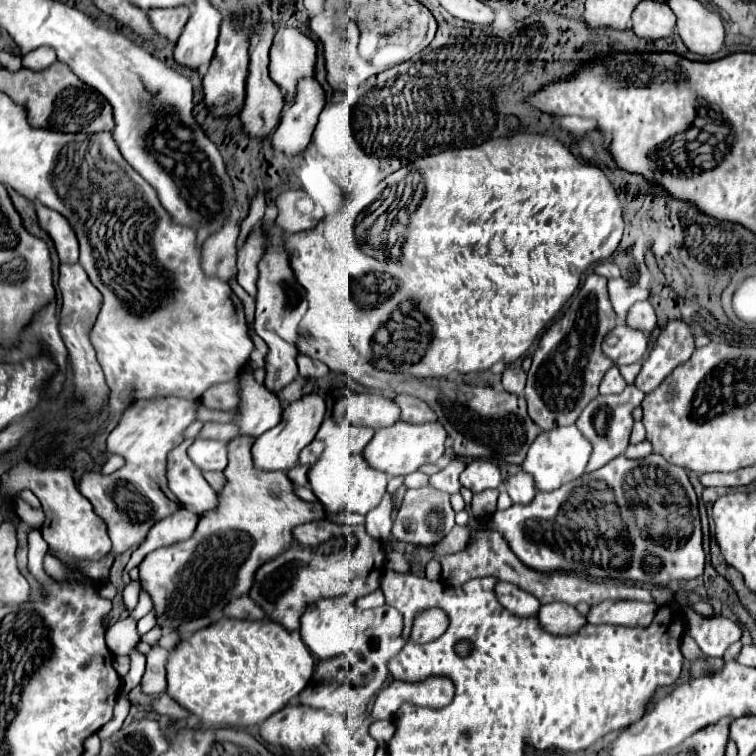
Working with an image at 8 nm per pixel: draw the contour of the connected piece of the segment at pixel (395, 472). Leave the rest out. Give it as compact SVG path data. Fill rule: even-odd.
M398 421L394 427L378 429L372 441L364 447L362 455L372 469L378 469L388 477L398 477L398 475L414 473L422 465L436 463L444 455L444 441L446 441L446 429L440 423L410 425L410 423Z

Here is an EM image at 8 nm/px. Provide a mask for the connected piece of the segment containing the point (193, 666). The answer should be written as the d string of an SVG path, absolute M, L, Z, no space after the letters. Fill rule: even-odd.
M222 617L214 625L192 633L188 639L182 639L170 653L166 663L168 675L166 693L186 711L196 715L202 727L240 729L260 725L268 717L284 709L308 685L312 673L314 673L314 657L296 631L286 631L282 625L268 619L242 621Z

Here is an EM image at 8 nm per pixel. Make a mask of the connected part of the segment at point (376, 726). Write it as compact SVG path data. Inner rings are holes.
M372 721L370 723L370 735L382 747L386 747L386 739L390 739L390 735L394 735L394 723L392 721Z

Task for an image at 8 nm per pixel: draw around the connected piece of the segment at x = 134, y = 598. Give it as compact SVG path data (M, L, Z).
M131 580L122 592L124 604L129 613L136 607L139 600L141 585L137 581Z

